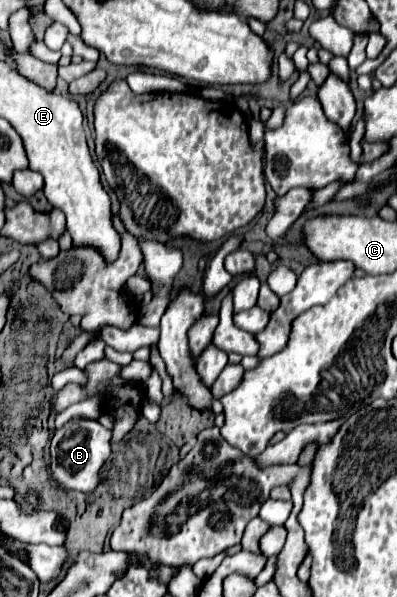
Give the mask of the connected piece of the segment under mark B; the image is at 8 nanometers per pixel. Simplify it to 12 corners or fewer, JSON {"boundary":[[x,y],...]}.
{"boundary":[[70,420],[50,444],[52,478],[94,492],[110,458],[110,430]]}

